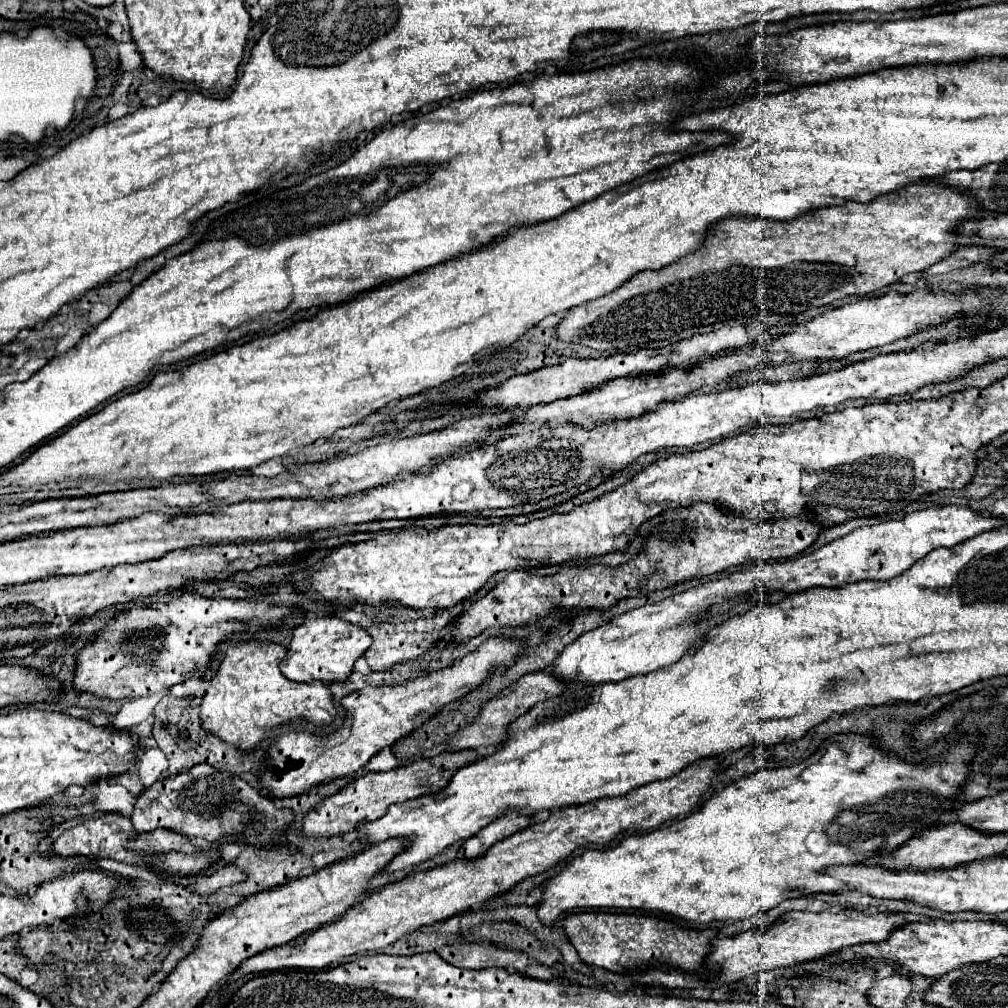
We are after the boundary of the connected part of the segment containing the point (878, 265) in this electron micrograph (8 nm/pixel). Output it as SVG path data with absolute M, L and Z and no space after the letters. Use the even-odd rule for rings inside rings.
M932 180L930 184L916 184L916 188L910 186L882 194L868 204L850 200L842 206L816 208L788 222L774 222L766 218L726 218L710 230L706 244L700 250L658 272L638 272L618 290L568 310L558 324L558 338L564 342L584 344L594 350L626 350L642 346L642 336L670 338L692 326L708 326L730 320L746 322L768 314L800 314L814 306L826 306L836 298L868 296L874 290L898 282L910 272L922 272L934 262L948 258L954 250L958 250L958 226L962 226L964 220L984 218L984 214L986 210L970 192Z

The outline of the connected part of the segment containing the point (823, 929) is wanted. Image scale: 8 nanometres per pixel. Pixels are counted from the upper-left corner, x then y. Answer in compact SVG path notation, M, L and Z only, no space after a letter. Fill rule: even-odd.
M840 908L836 912L786 912L770 928L752 928L740 936L714 938L714 946L706 962L720 964L720 974L714 986L734 984L754 974L818 960L848 946L882 942L890 936L890 930L898 926L906 926L906 920L902 914L894 912L866 912L854 908Z

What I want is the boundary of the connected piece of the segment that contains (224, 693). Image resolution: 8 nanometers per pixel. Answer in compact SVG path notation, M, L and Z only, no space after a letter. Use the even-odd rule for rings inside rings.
M246 640L228 642L224 660L210 680L200 704L202 728L216 734L224 742L238 746L240 750L252 750L260 738L276 724L292 718L304 718L316 724L332 722L336 708L332 694L324 682L290 682L278 670L278 664L286 656L286 648L274 642Z

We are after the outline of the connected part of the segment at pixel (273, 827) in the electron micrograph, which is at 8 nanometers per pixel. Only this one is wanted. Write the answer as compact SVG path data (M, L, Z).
M198 766L188 774L178 776L178 784L176 780L158 780L138 794L130 820L138 834L166 828L208 842L248 842L256 848L268 848L294 820L294 814L286 808L278 808L272 798L262 796L242 778L232 778L226 772Z

